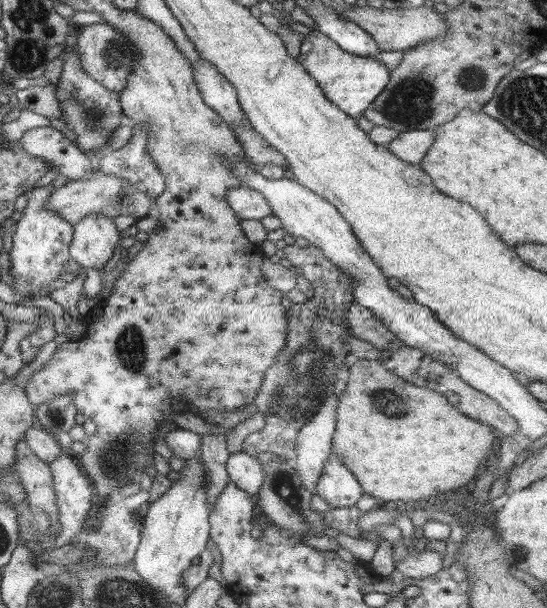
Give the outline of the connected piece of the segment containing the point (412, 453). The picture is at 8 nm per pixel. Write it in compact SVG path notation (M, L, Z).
M356 358L344 377L347 386L337 407L332 452L352 471L363 493L381 500L382 504L409 505L434 495L468 489L482 461L499 447L500 437L492 427L466 417L437 391L418 387L388 371L380 359Z

